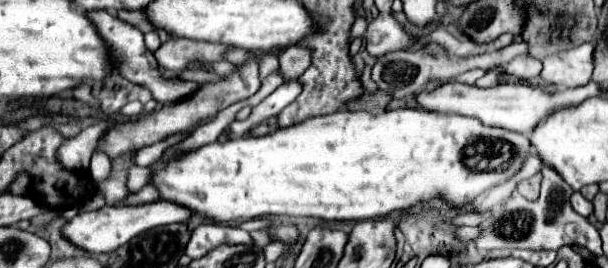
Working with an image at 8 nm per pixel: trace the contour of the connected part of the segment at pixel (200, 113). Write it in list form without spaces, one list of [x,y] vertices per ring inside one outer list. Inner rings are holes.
[[[271,49],[268,51],[251,50],[253,55],[251,59],[246,62],[246,65],[240,65],[236,73],[232,75],[226,75],[226,79],[222,83],[208,83],[206,87],[202,87],[200,91],[196,91],[196,95],[192,95],[190,99],[182,101],[182,103],[176,103],[172,107],[162,107],[158,113],[146,117],[146,119],[140,119],[136,123],[124,123],[124,125],[118,125],[118,127],[112,127],[110,133],[106,135],[106,139],[100,143],[100,147],[108,153],[108,157],[112,159],[112,155],[122,155],[126,151],[130,151],[132,147],[134,149],[140,149],[144,145],[150,145],[150,143],[156,143],[156,141],[162,141],[166,139],[168,135],[174,135],[174,133],[180,133],[188,127],[192,127],[196,121],[200,119],[206,119],[206,117],[214,117],[218,111],[222,111],[224,107],[236,103],[236,101],[242,101],[246,97],[254,95],[260,89],[261,82],[259,79],[259,57],[261,54],[275,54],[279,55],[284,49]]]

